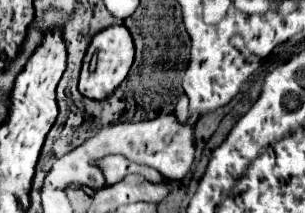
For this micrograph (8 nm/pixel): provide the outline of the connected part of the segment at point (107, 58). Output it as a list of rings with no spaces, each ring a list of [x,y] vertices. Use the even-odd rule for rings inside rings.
[[[112,25],[104,31],[100,31],[92,43],[90,43],[90,49],[88,49],[88,55],[84,59],[84,65],[82,65],[82,73],[80,73],[80,93],[84,97],[90,97],[90,99],[106,99],[114,93],[114,89],[126,79],[130,67],[132,67],[132,61],[134,61],[134,41],[132,41],[132,35],[130,31],[124,27],[124,25]],[[92,55],[96,55],[96,67],[90,67],[90,59]]]

